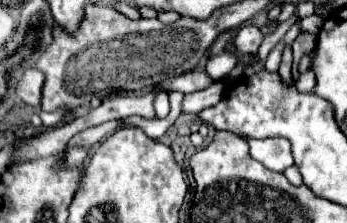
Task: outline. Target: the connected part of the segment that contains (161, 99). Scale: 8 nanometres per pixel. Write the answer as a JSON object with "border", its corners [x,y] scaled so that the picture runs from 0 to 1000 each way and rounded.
{"border":[[[450,413],[444,430],[444,493],[455,529],[478,529],[490,502],[490,466],[484,466],[484,422],[478,413]]]}

